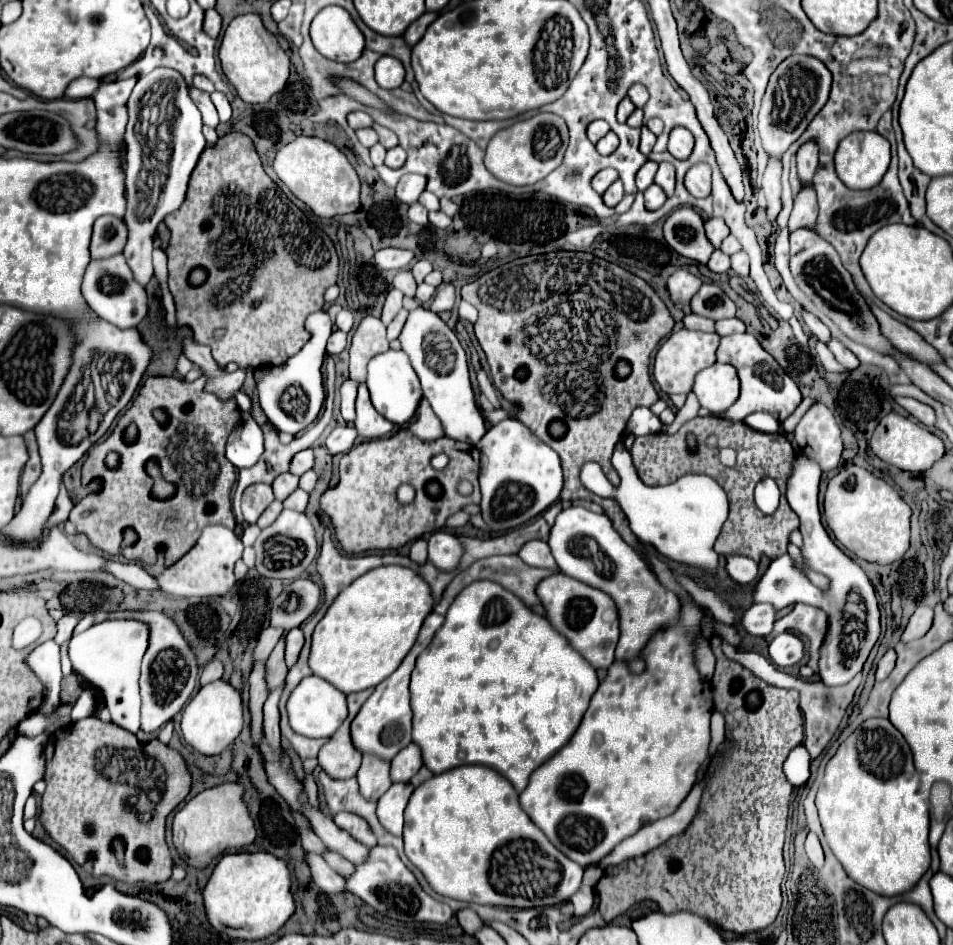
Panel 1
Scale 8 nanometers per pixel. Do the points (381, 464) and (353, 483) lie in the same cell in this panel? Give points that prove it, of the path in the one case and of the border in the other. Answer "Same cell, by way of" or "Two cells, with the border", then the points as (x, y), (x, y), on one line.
Same cell, by way of (370, 478)

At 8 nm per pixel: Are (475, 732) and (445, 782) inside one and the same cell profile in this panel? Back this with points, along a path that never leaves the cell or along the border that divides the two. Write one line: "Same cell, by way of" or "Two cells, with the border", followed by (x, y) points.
Two cells, with the border (433, 774), (439, 775), (454, 767), (469, 764), (485, 764), (486, 767), (495, 769), (498, 772)

